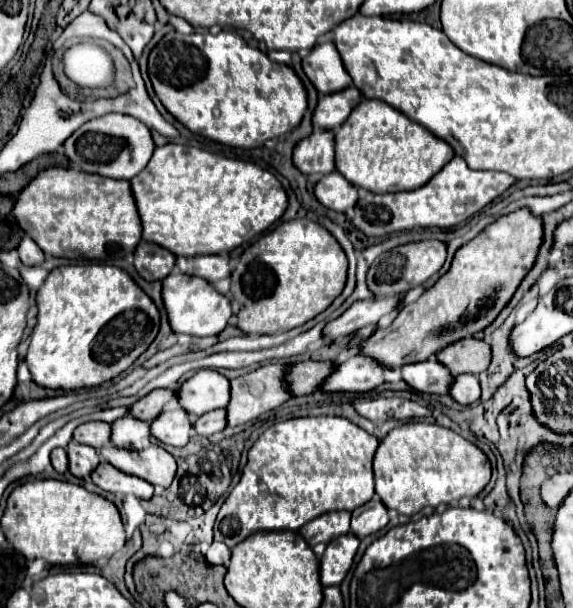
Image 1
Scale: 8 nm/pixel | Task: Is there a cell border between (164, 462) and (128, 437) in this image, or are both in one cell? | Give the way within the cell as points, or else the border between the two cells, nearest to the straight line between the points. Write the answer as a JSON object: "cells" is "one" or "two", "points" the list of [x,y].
{"cells":"two","points":[[111,443],[113,443],[115,446],[118,446],[119,448],[126,449],[143,449],[149,447],[151,443]]}

